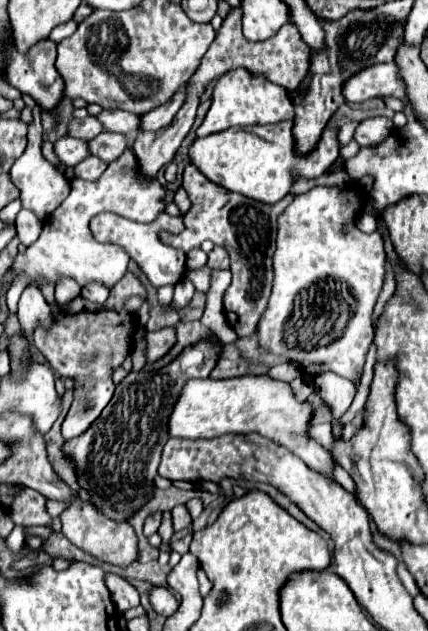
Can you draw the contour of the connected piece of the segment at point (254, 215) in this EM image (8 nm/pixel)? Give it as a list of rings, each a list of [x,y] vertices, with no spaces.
[[[187,164],[183,170],[183,188],[189,194],[191,208],[183,216],[185,230],[177,236],[168,232],[160,232],[161,241],[183,252],[199,248],[201,242],[211,240],[215,246],[221,246],[229,252],[231,258],[231,272],[233,282],[223,296],[223,312],[229,320],[229,326],[237,332],[237,336],[251,336],[257,328],[257,322],[267,306],[271,284],[273,284],[273,270],[271,270],[271,256],[275,252],[275,238],[277,238],[277,218],[289,206],[295,194],[287,194],[277,204],[263,204],[231,190],[225,190],[219,184],[211,184],[193,164]]]

